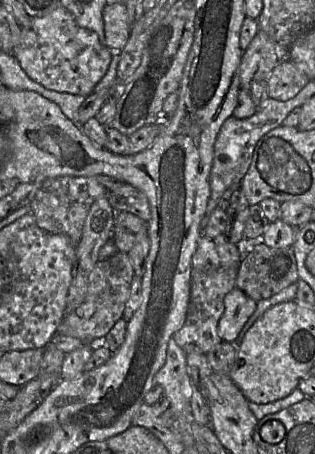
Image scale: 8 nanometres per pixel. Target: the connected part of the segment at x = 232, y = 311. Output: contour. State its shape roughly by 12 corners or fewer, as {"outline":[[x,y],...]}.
{"outline":[[238,288],[224,297],[217,332],[233,343],[257,302]]}

